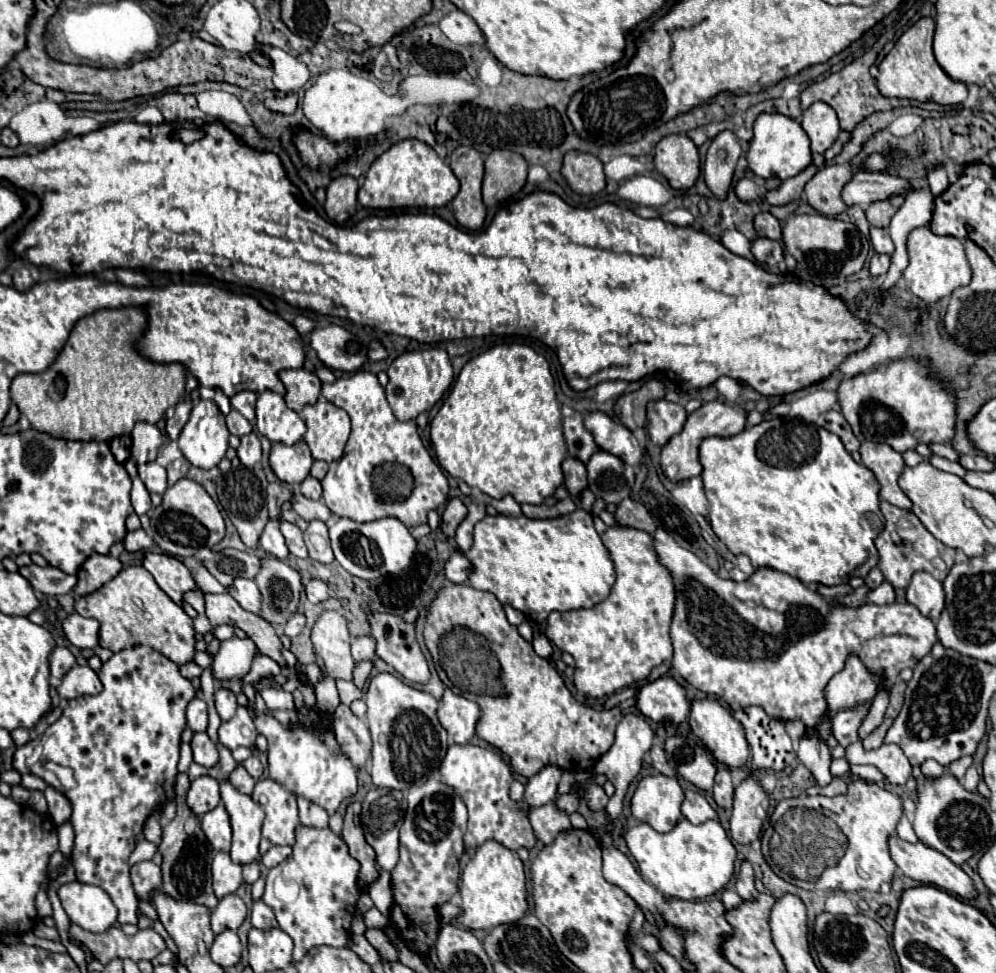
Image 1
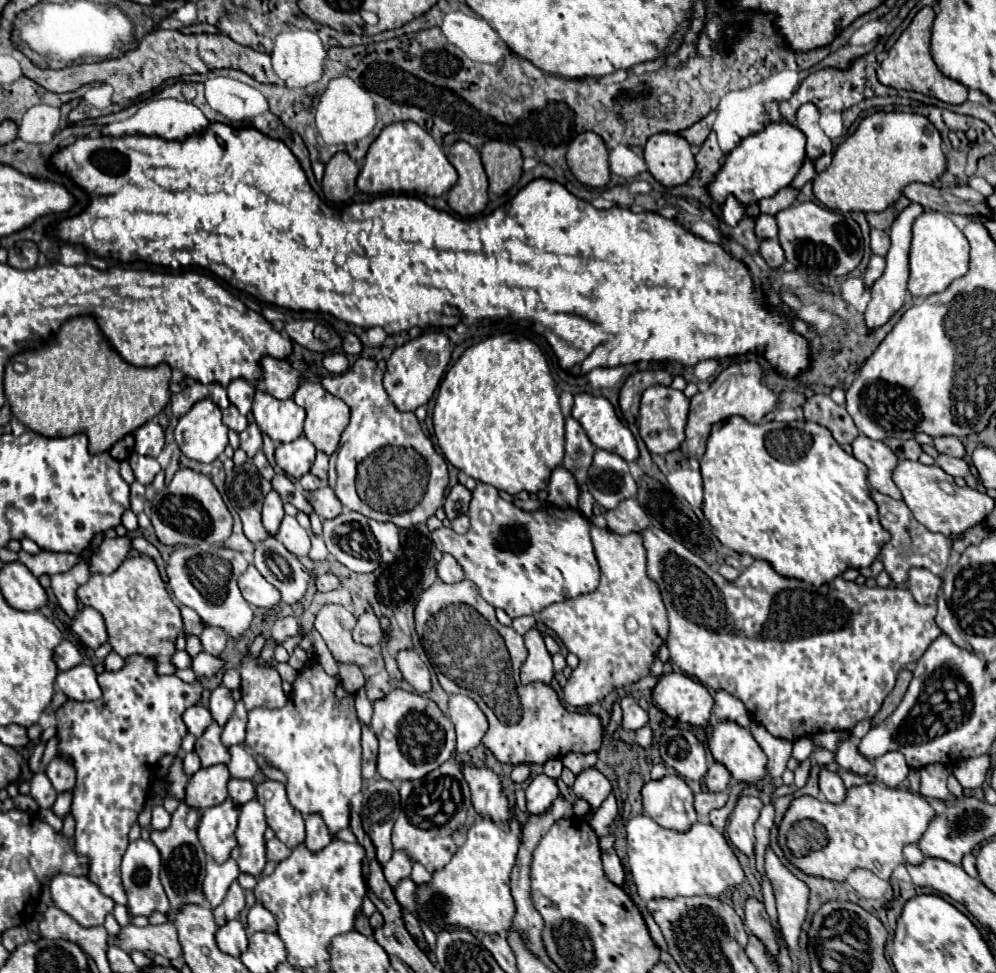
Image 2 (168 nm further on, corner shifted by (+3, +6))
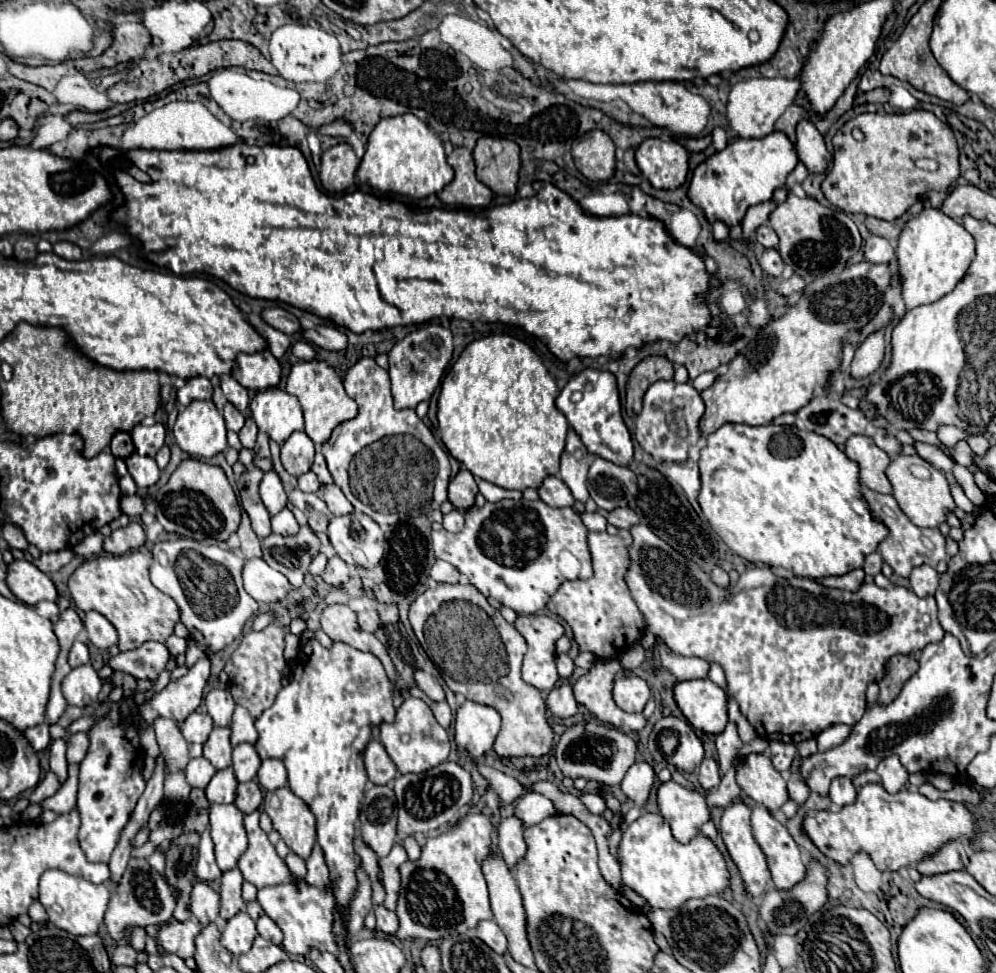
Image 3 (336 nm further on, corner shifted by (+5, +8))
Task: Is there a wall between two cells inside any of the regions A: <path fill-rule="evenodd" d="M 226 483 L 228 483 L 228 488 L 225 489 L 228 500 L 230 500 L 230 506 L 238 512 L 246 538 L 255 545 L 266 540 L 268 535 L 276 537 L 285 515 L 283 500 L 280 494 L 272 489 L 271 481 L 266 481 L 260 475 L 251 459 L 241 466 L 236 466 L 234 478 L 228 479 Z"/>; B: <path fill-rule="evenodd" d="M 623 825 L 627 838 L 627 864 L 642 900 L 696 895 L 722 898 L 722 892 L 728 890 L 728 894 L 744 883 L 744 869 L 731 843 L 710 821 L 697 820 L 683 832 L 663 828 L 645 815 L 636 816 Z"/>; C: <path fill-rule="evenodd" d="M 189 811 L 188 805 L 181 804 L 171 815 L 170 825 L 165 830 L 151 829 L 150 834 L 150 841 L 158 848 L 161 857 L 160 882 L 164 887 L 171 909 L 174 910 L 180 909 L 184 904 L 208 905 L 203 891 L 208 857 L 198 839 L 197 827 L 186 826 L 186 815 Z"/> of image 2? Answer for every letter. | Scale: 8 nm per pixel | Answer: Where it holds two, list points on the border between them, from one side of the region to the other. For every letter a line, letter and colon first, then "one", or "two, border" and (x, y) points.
A: two, border (272, 489), (264, 497), (260, 510), (260, 521), (268, 534)
B: one
C: one

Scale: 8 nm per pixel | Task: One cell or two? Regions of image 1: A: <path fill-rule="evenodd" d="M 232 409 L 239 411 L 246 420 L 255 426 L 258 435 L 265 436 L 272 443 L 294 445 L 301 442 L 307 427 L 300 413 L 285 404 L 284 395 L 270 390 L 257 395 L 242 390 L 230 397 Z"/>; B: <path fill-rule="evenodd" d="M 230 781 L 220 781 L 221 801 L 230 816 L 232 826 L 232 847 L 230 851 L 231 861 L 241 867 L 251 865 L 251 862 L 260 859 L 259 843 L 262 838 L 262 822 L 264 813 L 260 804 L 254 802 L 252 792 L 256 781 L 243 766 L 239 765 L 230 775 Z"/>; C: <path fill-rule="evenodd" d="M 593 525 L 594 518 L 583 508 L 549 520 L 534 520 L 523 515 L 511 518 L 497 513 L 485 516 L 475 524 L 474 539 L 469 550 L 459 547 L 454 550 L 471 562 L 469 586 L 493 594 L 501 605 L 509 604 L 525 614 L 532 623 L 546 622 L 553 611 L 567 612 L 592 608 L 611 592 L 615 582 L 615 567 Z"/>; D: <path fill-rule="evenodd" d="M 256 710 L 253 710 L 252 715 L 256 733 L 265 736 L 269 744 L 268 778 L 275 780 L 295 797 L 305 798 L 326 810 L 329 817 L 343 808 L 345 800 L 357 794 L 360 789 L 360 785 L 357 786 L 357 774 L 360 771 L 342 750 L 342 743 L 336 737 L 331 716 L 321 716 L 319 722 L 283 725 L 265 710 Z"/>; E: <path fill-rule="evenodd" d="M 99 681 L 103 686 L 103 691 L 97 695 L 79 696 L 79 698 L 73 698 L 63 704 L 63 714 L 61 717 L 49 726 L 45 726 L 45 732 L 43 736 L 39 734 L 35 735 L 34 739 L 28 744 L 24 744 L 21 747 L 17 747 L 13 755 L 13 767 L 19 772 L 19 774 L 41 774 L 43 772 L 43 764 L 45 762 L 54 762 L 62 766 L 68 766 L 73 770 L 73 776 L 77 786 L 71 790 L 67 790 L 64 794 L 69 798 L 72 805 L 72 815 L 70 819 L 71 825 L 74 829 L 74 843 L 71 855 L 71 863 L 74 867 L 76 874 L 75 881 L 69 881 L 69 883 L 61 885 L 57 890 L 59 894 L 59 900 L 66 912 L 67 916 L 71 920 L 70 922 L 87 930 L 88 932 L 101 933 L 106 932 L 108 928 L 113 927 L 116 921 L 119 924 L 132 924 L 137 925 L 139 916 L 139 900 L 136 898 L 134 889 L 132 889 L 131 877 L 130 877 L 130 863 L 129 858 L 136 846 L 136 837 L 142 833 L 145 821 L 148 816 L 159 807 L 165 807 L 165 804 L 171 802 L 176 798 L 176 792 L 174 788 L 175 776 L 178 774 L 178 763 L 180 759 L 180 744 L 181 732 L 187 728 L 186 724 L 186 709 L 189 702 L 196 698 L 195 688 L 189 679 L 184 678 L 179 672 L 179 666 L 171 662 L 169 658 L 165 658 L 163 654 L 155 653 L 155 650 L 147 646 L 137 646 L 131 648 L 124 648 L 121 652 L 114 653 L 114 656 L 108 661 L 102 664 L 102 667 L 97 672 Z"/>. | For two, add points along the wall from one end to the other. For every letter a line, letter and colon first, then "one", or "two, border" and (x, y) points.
A: two, border (258, 395), (254, 404), (255, 425)
B: two, border (229, 783), (240, 792), (251, 795)
C: one
D: one
E: two, border (75, 879), (84, 883), (98, 885), (117, 908), (117, 920)

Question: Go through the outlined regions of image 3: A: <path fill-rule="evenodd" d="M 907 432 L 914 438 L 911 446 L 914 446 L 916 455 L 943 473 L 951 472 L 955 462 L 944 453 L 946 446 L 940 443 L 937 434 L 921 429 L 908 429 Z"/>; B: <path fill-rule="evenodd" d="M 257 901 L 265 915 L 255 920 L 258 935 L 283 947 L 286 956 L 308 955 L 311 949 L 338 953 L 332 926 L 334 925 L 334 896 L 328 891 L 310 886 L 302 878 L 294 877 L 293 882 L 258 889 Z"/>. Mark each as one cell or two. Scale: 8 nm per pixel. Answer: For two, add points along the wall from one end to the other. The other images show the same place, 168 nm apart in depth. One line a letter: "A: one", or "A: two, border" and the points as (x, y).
A: two, border (914, 441), (923, 441), (936, 445), (942, 450)
B: two, border (265, 915), (275, 923), (281, 932), (281, 945)

